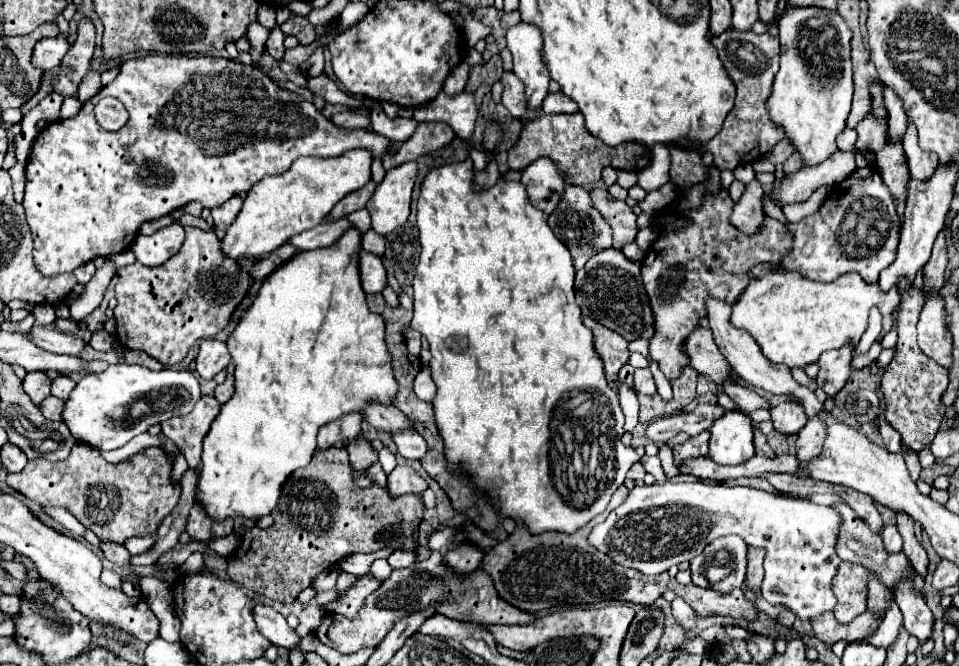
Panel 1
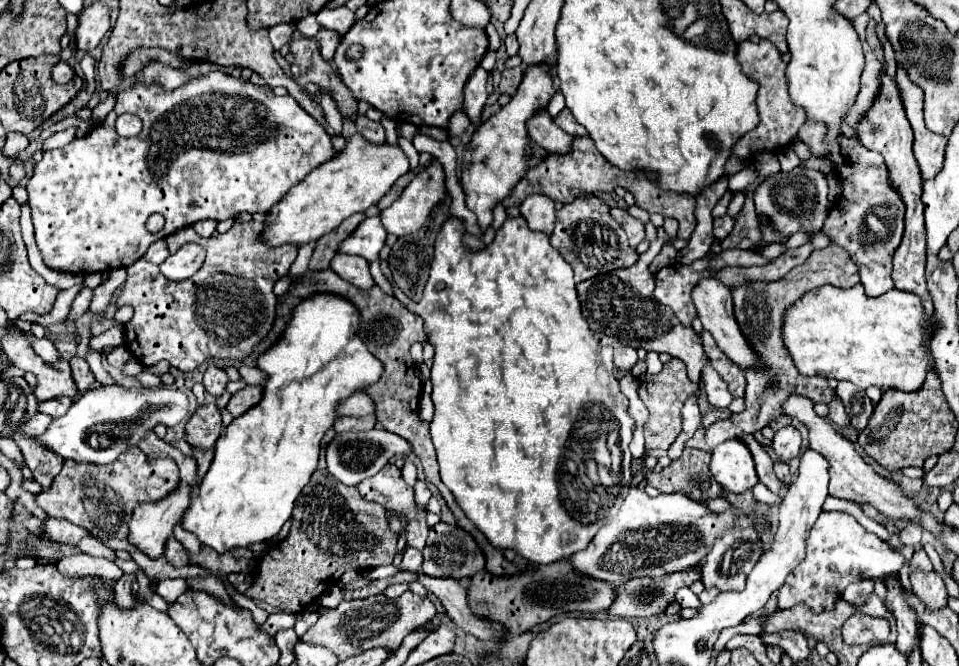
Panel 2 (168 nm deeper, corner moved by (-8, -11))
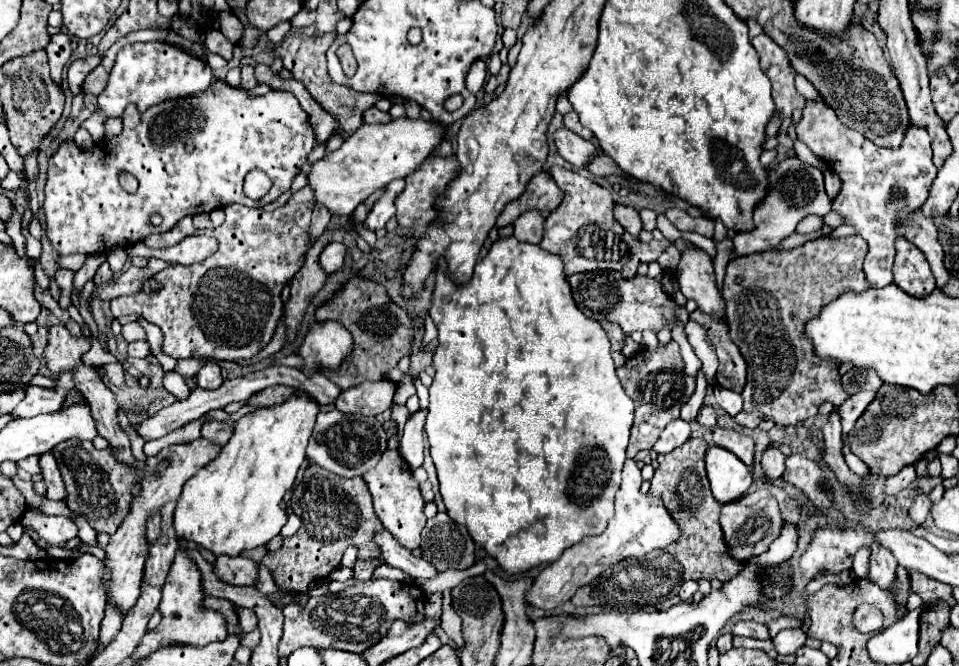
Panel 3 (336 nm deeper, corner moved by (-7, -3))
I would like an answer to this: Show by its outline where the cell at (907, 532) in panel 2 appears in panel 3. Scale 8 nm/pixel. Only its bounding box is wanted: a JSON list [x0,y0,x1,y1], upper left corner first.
[910,493,932,525]

